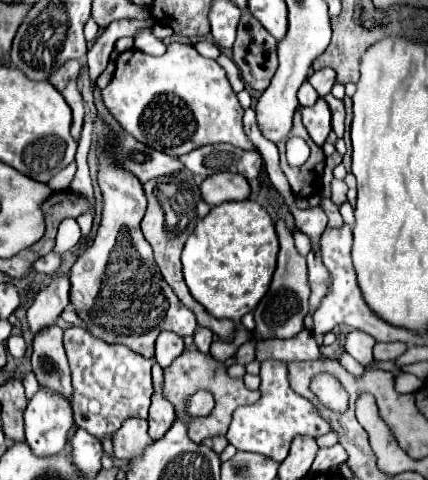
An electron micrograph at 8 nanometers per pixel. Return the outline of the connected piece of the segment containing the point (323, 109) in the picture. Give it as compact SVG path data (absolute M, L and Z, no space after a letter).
M318 98L318 102L310 108L298 108L300 114L302 114L302 122L310 134L310 138L322 146L330 134L330 108L326 104L324 98Z

